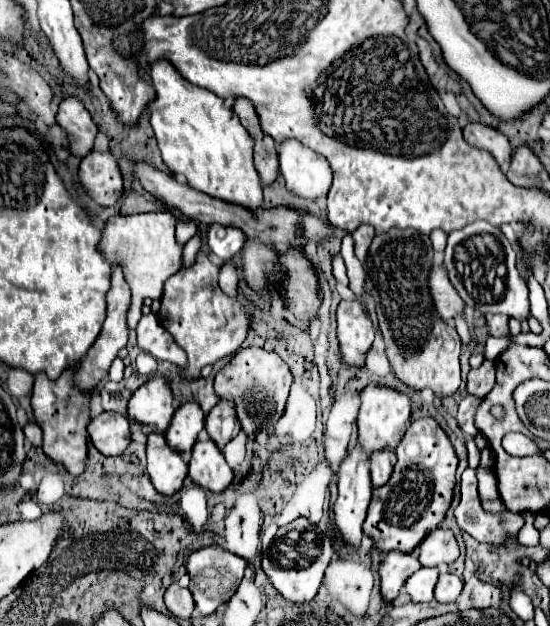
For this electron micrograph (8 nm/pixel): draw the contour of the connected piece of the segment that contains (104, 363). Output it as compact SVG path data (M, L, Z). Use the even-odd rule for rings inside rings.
M114 267L112 271L112 287L106 295L106 303L108 303L108 309L106 309L106 321L102 325L102 331L98 335L98 339L94 341L94 345L88 349L86 357L82 359L80 367L76 369L72 381L78 389L82 389L82 393L88 393L92 395L96 389L98 389L98 383L108 375L108 369L112 365L112 361L116 359L118 351L126 345L128 341L128 327L126 327L126 313L128 313L128 305L130 305L130 287L128 283L124 281L124 275L122 275L122 269L120 267Z

